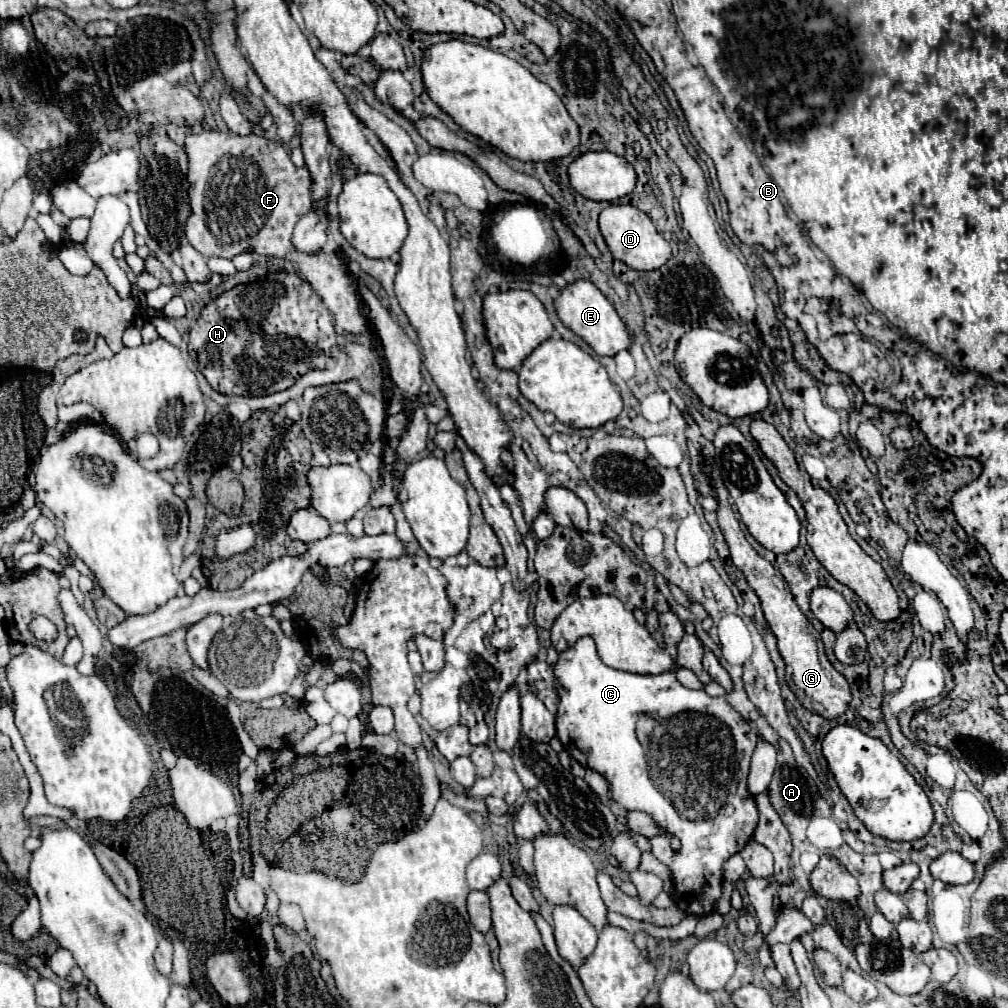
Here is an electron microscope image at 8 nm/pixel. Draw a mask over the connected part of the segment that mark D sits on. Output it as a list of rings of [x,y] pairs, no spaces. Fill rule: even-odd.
[[[611,205],[599,215],[599,229],[615,259],[637,271],[653,271],[667,263],[671,257],[669,243],[657,233],[651,219],[633,205]]]

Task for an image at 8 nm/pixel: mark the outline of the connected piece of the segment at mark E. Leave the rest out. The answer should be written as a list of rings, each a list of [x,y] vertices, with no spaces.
[[[585,279],[569,283],[559,291],[559,297],[553,301],[557,307],[557,315],[565,327],[569,327],[575,335],[579,335],[597,355],[615,355],[623,349],[629,349],[629,331],[621,317],[617,315],[615,307],[605,299],[605,295]]]

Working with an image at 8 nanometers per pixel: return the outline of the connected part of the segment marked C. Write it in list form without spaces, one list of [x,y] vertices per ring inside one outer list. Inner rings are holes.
[[[581,637],[573,647],[559,655],[555,665],[555,689],[559,693],[557,709],[557,737],[565,751],[583,767],[601,773],[611,789],[613,799],[623,809],[645,811],[663,829],[665,835],[649,839],[651,853],[669,867],[673,877],[671,899],[687,915],[709,915],[721,899],[723,863],[739,853],[753,837],[757,827],[755,797],[747,791],[747,769],[757,745],[753,727],[727,703],[725,697],[709,697],[705,691],[683,687],[673,671],[639,677],[635,673],[607,667],[595,649],[591,637]],[[647,711],[677,711],[669,719],[653,719],[641,731],[641,717]],[[671,837],[681,841],[681,851],[671,851]]]

